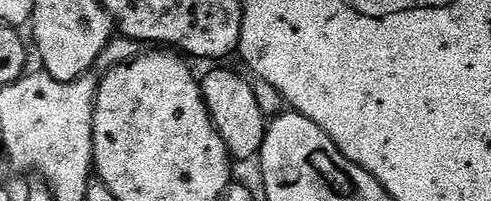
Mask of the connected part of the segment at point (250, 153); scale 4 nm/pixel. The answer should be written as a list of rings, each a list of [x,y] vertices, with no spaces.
[[[214,66],[210,73],[201,77],[202,97],[204,106],[224,142],[224,146],[230,151],[231,161],[254,160],[262,155],[264,138],[268,127],[268,118],[264,110],[260,110],[260,102],[256,102],[253,83],[246,81],[238,72],[233,72],[226,66]]]

